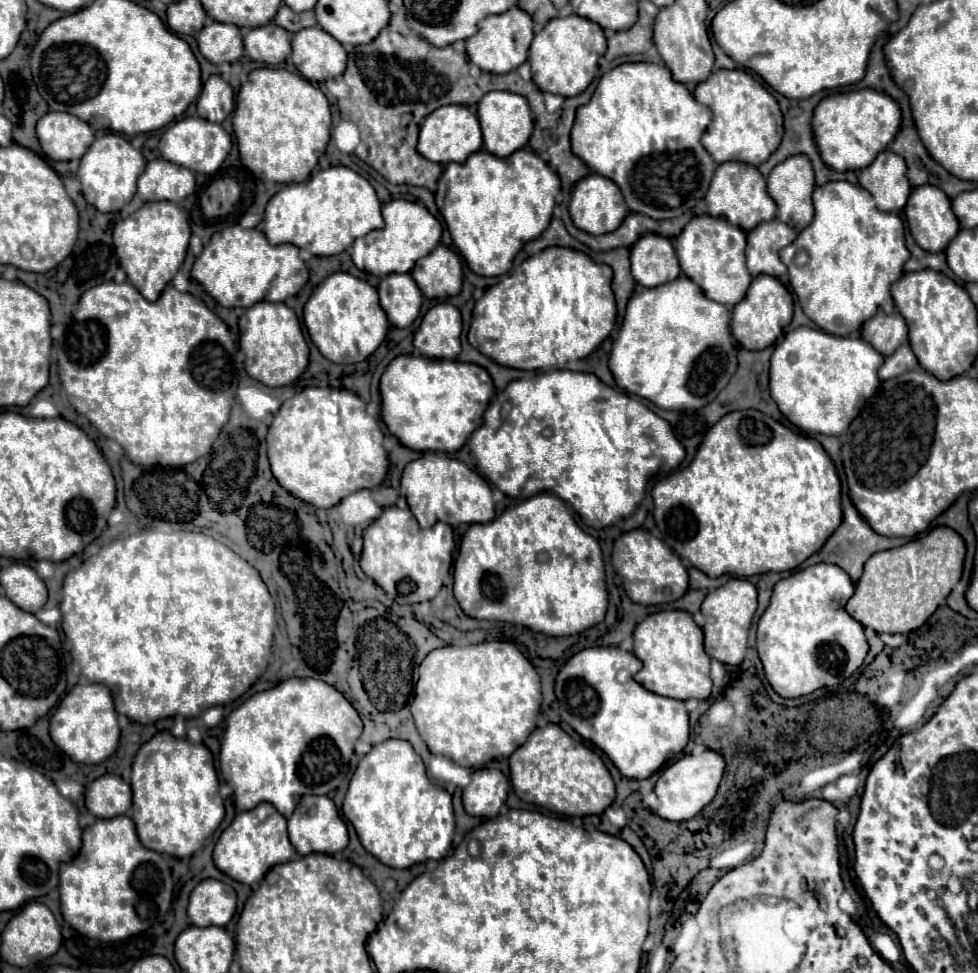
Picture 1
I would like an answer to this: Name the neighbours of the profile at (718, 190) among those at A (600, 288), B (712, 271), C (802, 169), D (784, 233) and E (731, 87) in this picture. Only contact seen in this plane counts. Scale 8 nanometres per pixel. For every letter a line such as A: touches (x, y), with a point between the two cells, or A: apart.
A: apart
B: touches (728, 221)
C: touches (771, 197)
D: touches (760, 223)
E: touches (740, 162)

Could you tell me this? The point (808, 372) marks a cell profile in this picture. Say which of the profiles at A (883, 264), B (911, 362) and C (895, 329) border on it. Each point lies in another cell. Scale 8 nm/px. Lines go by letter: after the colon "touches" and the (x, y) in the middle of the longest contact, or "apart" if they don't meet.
A: touches (834, 334)
B: touches (879, 368)
C: touches (871, 345)

